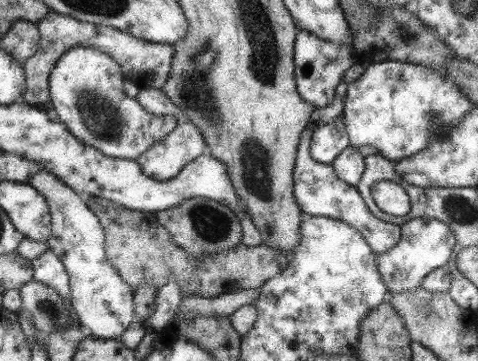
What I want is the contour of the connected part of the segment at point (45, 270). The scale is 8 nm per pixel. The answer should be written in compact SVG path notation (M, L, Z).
M48 249L29 262L32 268L32 280L54 289L65 301L65 305L71 305L68 274L62 262Z

